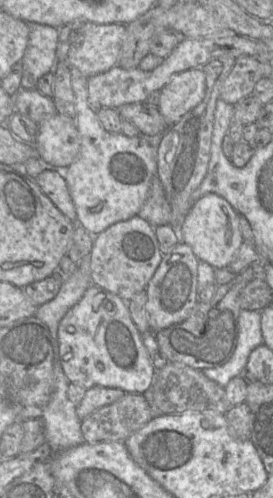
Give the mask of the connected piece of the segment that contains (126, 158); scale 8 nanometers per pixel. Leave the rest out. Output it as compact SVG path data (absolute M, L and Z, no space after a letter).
M71 67L71 83L75 96L75 124L80 136L80 151L74 162L63 171L72 198L77 225L89 234L98 235L111 225L137 216L151 181L157 175L157 139L138 135L112 134L101 126L96 110L88 103L87 78Z

